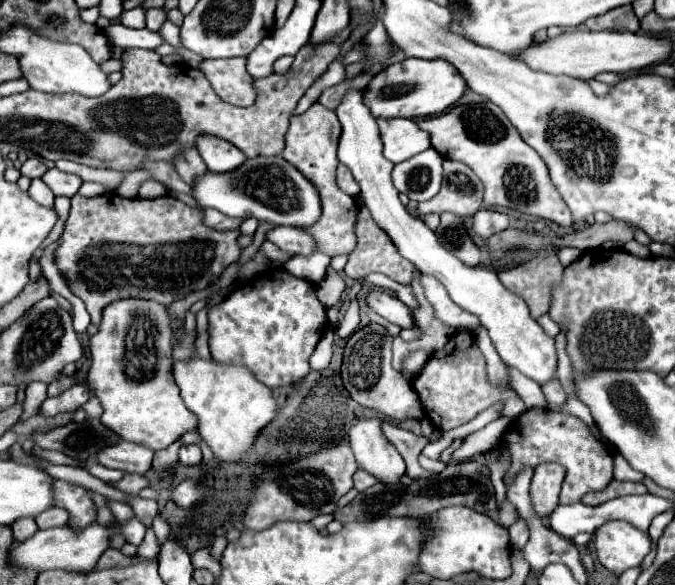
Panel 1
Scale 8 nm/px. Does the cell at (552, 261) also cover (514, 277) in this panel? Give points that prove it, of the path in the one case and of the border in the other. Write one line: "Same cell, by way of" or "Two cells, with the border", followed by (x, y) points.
Same cell, by way of (533, 272)

